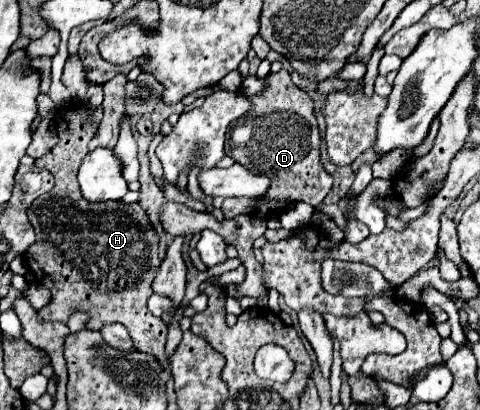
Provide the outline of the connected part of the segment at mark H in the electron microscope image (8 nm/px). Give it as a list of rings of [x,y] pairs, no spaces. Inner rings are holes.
[[[83,104],[77,108],[91,114],[91,118],[85,120],[73,106],[59,108],[53,118],[59,142],[49,154],[35,160],[35,166],[49,168],[55,176],[55,188],[39,196],[29,210],[37,242],[27,250],[25,262],[37,282],[51,292],[51,302],[37,310],[37,318],[41,322],[67,324],[73,312],[85,312],[89,316],[89,330],[99,330],[109,322],[121,322],[129,330],[137,350],[149,352],[165,364],[167,324],[147,308],[147,300],[153,294],[151,284],[161,266],[159,234],[139,204],[125,204],[121,200],[89,202],[83,198],[77,184],[77,168],[89,153],[88,144],[97,132],[101,108],[87,108]]]

